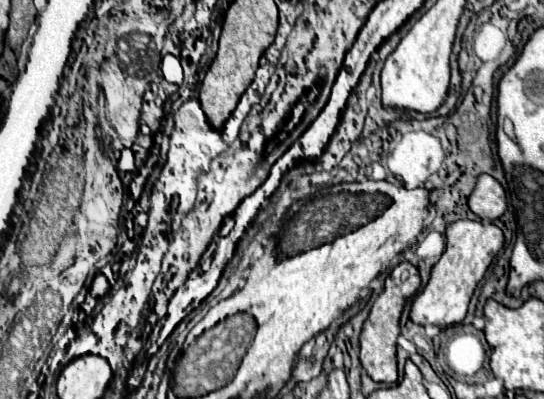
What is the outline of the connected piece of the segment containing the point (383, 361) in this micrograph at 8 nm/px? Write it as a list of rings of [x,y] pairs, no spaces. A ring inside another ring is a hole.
[[[410,263],[398,265],[384,283],[384,291],[378,295],[374,301],[368,319],[364,321],[362,333],[360,333],[360,363],[366,369],[366,373],[376,381],[376,383],[396,383],[398,379],[398,367],[396,367],[396,339],[400,335],[400,315],[406,303],[406,293],[402,289],[404,281],[410,281],[410,299],[420,287],[420,275],[418,269]]]

